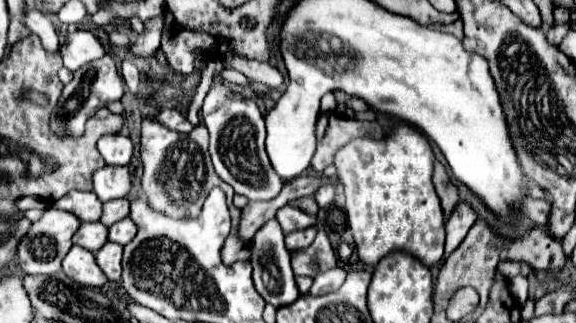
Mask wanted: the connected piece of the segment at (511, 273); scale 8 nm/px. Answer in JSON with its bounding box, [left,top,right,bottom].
[498,262,532,278]

